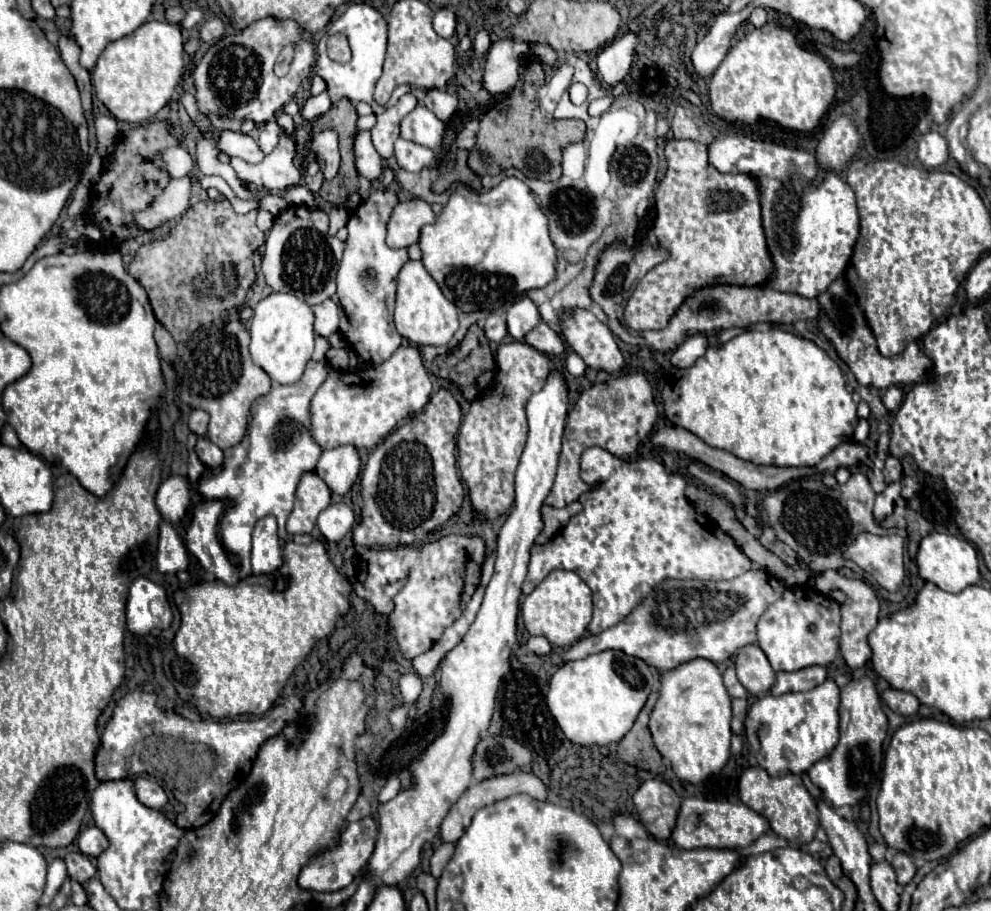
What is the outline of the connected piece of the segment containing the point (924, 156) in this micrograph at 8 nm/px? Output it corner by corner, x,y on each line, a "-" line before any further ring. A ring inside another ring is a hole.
929,131
919,139
917,157
923,167
939,167
949,159
949,143
939,131

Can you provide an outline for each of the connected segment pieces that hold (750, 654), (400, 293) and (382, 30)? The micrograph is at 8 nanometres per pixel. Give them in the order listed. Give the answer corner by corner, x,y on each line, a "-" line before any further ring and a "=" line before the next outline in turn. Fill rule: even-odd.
745,645
745,649
739,649
735,657
735,669
741,685
745,685
745,689
757,697
769,693
777,679
759,645
=
407,261
397,277
395,327
401,337
417,345
447,345
459,329
457,307
443,295
439,285
427,273
421,261
=
353,3
353,5
349,5
347,11
337,21
333,21
327,27
327,37
335,35
335,33
343,33
349,39
349,47
353,51
351,61
349,63
335,63
335,61
331,61
327,57
327,53
325,53
325,39
323,39
323,41
319,41
317,61
315,61
315,67
313,67
313,73
323,77
323,81
327,83
327,91
329,91
331,101
339,101
343,97
347,97
351,103
365,101
365,103
369,103
373,107
373,113
379,115
387,107
393,107
399,101
401,95
411,91
411,85
399,85
393,91
393,95
391,95
387,105
377,105
373,101
373,89
375,89
377,79
381,77
381,67
383,67
383,61
385,61
385,53
387,53
387,21
383,19
383,15
377,9
373,9
367,3

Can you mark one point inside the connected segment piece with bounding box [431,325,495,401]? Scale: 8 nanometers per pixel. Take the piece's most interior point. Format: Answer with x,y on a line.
463,365

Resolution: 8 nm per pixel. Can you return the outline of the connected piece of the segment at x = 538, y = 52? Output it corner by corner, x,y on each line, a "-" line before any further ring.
533,45
531,47
531,55
535,59
539,59
543,65
553,65
557,61
557,53
553,53
553,49
549,49
549,45

